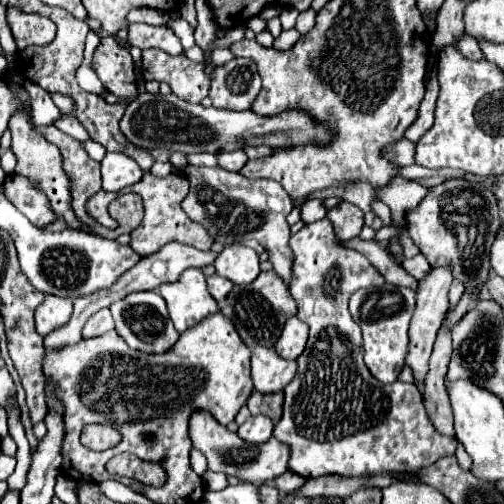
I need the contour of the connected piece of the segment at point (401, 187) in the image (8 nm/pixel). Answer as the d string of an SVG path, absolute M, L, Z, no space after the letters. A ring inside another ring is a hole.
M393 178L387 186L377 186L373 190L375 196L391 208L391 226L399 228L399 232L405 232L407 228L407 212L417 208L419 202L429 194L427 188L407 178Z

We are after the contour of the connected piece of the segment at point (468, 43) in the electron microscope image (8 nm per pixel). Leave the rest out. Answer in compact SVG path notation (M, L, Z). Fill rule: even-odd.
M463 36L463 40L459 40L459 46L457 46L463 54L465 54L465 58L469 58L469 60L483 60L485 56L483 56L483 52L481 52L481 48L479 48L479 44L475 42L475 38L467 38L467 36Z

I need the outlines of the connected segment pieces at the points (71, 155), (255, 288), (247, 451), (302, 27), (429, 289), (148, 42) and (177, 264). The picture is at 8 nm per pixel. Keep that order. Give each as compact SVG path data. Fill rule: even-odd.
M36 126L35 130L41 132L49 142L57 144L57 146L59 146L59 150L61 150L61 156L63 156L63 170L65 170L67 178L71 180L71 205L77 220L79 220L79 222L81 222L81 224L83 224L91 234L97 234L97 236L101 236L101 238L111 238L111 240L115 240L117 236L129 234L129 232L127 232L127 230L123 230L121 226L118 226L115 230L101 228L97 222L91 222L91 217L85 210L87 200L91 198L93 194L97 194L97 192L102 188L100 163L89 158L79 141L75 140L75 138L71 138L71 136L67 136L67 134L63 134L63 132L61 132L61 130L57 130L55 126Z
M261 272L251 286L235 286L231 294L225 300L223 316L229 318L239 332L241 340L253 350L255 346L275 346L277 338L281 336L281 330L285 326L285 320L295 316L297 304L289 292L289 288L283 284L283 280L275 272Z
M203 410L195 412L191 416L189 424L191 424L189 430L191 430L193 446L205 454L205 458L209 462L209 470L213 470L213 472L223 472L227 476L241 478L243 482L251 482L255 486L261 486L263 482L273 480L275 476L281 476L283 472L287 472L289 450L277 438L269 438L263 444L243 442L235 432L229 432L225 426L217 424L215 418L211 418L211 414L207 414Z
M307 10L307 12L301 12L299 18L297 18L297 24L295 24L295 30L299 34L307 34L311 28L315 26L315 10Z
M431 268L429 276L419 282L419 292L417 292L417 308L409 326L409 346L407 346L407 356L405 356L405 364L413 370L413 378L415 382L423 382L425 374L429 370L429 356L433 350L433 342L435 342L435 334L445 318L445 312L449 308L449 300L447 300L447 292L451 286L451 270L447 268Z
M131 24L127 44L137 46L141 50L159 48L159 50L165 50L167 54L181 54L183 52L183 46L181 46L179 38L165 26Z
M167 244L163 246L159 252L151 254L151 256L145 256L141 258L141 262L137 262L125 276L123 280L119 280L111 290L103 290L99 294L93 294L91 298L77 298L75 300L75 306L73 306L73 314L71 314L71 320L67 322L67 326L63 326L63 330L55 330L55 334L49 334L45 338L45 348L47 350L59 350L59 348L65 348L65 346L71 346L71 344L77 344L79 338L81 338L81 328L83 324L87 322L87 318L91 314L95 314L97 310L105 308L105 306L111 306L113 302L117 300L123 300L127 294L131 292L141 292L141 290L155 290L157 286L165 284L165 282L177 282L179 276L183 274L183 270L187 268L203 268L207 264L213 264L217 258L215 252L203 252L203 250L195 250L191 246L183 246L183 244Z

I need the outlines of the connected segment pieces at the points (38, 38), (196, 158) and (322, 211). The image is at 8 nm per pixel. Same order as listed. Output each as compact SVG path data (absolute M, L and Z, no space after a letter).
M9 6L7 22L13 30L19 52L23 52L27 46L45 46L55 38L55 24L41 14L25 14Z
M207 152L189 154L187 156L187 164L191 164L191 166L217 166L217 156L215 154L207 154Z
M307 200L307 202L301 206L301 220L303 220L305 224L315 222L315 220L321 220L325 214L327 214L327 208L325 208L323 200Z

